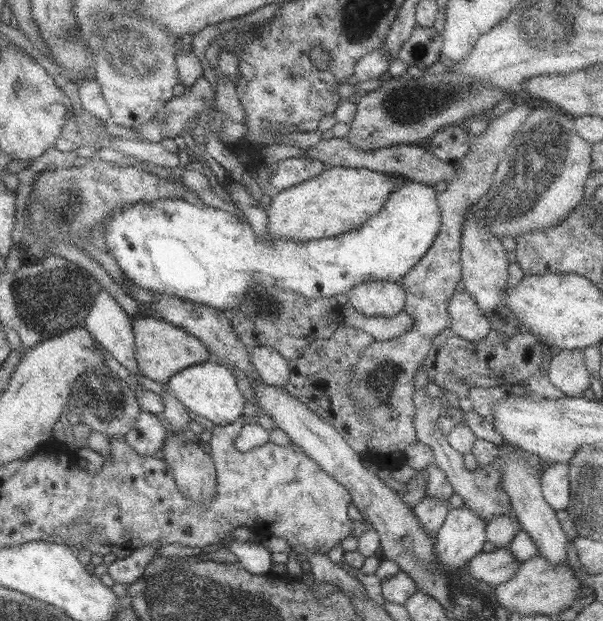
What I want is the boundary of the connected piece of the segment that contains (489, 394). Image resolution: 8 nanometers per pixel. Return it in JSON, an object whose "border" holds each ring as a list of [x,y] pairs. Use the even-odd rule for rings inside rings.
{"border":[[[502,384],[500,386],[486,388],[473,387],[470,390],[468,399],[472,401],[473,412],[490,421],[492,418],[492,408],[495,402],[506,400],[506,398],[528,398],[534,399],[536,396],[533,391],[521,386],[520,384]]]}

